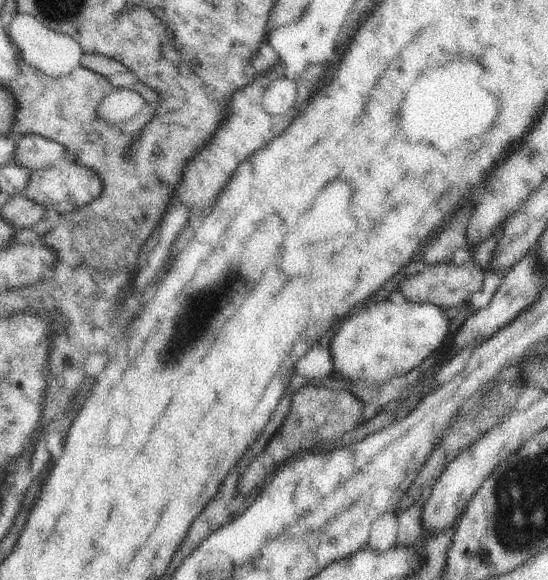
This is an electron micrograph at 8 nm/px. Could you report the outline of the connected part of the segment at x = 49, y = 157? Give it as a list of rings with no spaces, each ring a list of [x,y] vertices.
[[[24,135],[16,141],[14,164],[33,171],[56,164],[65,153],[66,148],[54,140],[46,140],[40,135]]]

